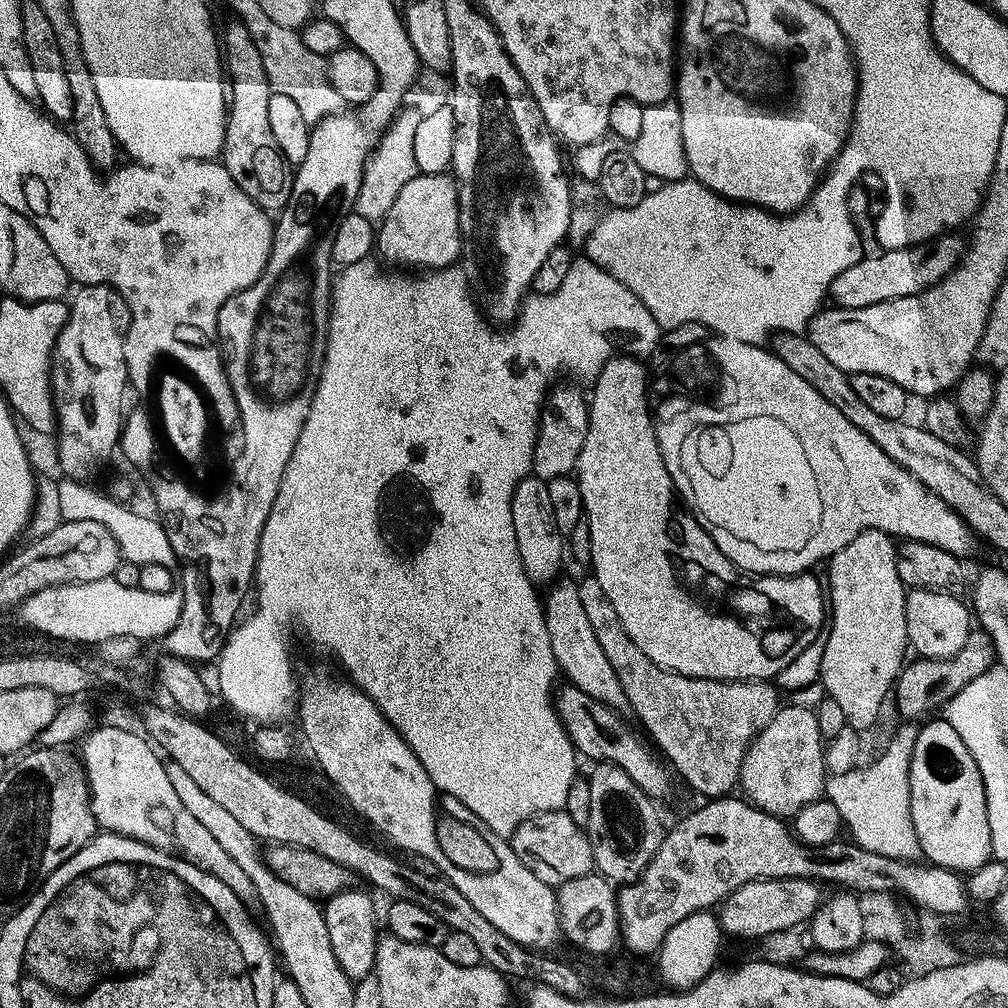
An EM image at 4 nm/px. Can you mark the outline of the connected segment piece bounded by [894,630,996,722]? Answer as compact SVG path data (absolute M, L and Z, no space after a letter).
M972 630L969 631L968 637L966 638L966 646L962 650L958 650L958 654L954 654L950 658L946 658L945 660L926 660L923 658L913 659L913 664L911 662L905 663L903 667L900 669L899 676L896 677L896 683L894 685L894 700L896 696L896 708L901 712L903 719L908 722L915 721L918 717L915 716L924 716L927 717L929 714L927 712L932 712L935 710L943 709L944 705L947 704L948 700L954 696L954 694L958 694L958 690L962 690L962 686L966 686L966 682L974 682L974 678L979 678L981 674L986 674L986 670L990 670L996 664L996 651L994 650L994 642L991 640L987 634L982 630Z

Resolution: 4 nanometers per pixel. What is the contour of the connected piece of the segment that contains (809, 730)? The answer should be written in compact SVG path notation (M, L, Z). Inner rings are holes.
M781 707L770 723L748 745L740 767L739 791L745 792L743 795L747 797L753 808L761 808L764 812L781 818L794 817L796 812L802 810L808 803L814 803L825 795L825 745L818 730L818 718L813 709Z

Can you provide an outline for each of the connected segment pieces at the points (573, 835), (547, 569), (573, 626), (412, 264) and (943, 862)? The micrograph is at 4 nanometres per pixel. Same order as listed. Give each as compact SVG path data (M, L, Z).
M563 810L558 812L539 812L523 820L512 831L510 843L514 854L542 882L559 886L570 882L570 878L582 878L587 872L593 871L592 844L588 841L585 829L570 818Z
M529 474L518 482L512 495L512 521L514 538L518 542L518 554L522 558L522 566L528 579L536 586L555 581L561 575L560 563L563 562L564 556L566 560L566 540L555 524L547 486L547 480L540 480Z
M557 579L547 589L549 592L542 596L546 634L550 634L550 650L554 650L557 669L567 683L578 686L578 690L590 694L590 698L602 702L607 708L613 708L615 712L627 713L629 704L626 694L623 693L622 683L618 674L614 674L614 667L610 666L610 661L586 618L579 598L579 583L575 579L564 579Z
M447 171L419 173L394 198L394 206L379 221L375 251L381 261L405 264L408 270L451 268L461 259L456 181Z
M943 718L921 723L909 764L909 808L923 859L929 865L971 874L992 859L984 783L966 742Z

